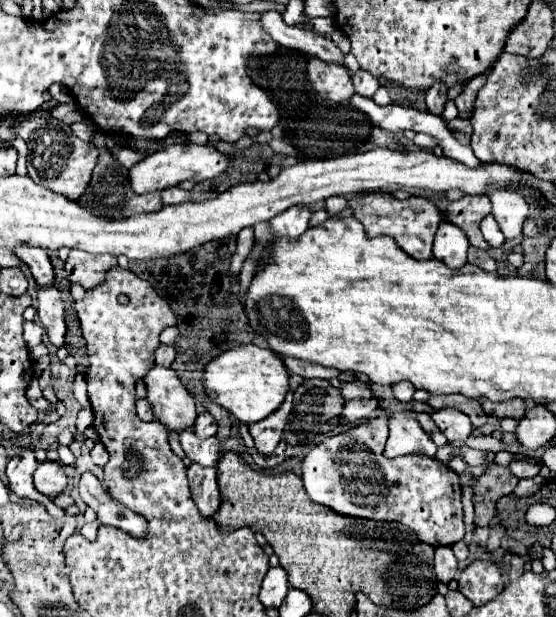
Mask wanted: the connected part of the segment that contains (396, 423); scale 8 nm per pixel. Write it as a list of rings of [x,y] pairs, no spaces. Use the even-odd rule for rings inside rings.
[[[390,413],[388,429],[390,429],[390,437],[384,449],[386,457],[398,457],[398,455],[408,455],[408,453],[426,453],[434,457],[436,445],[422,431],[422,427],[418,425],[414,417],[402,415],[402,413]]]

